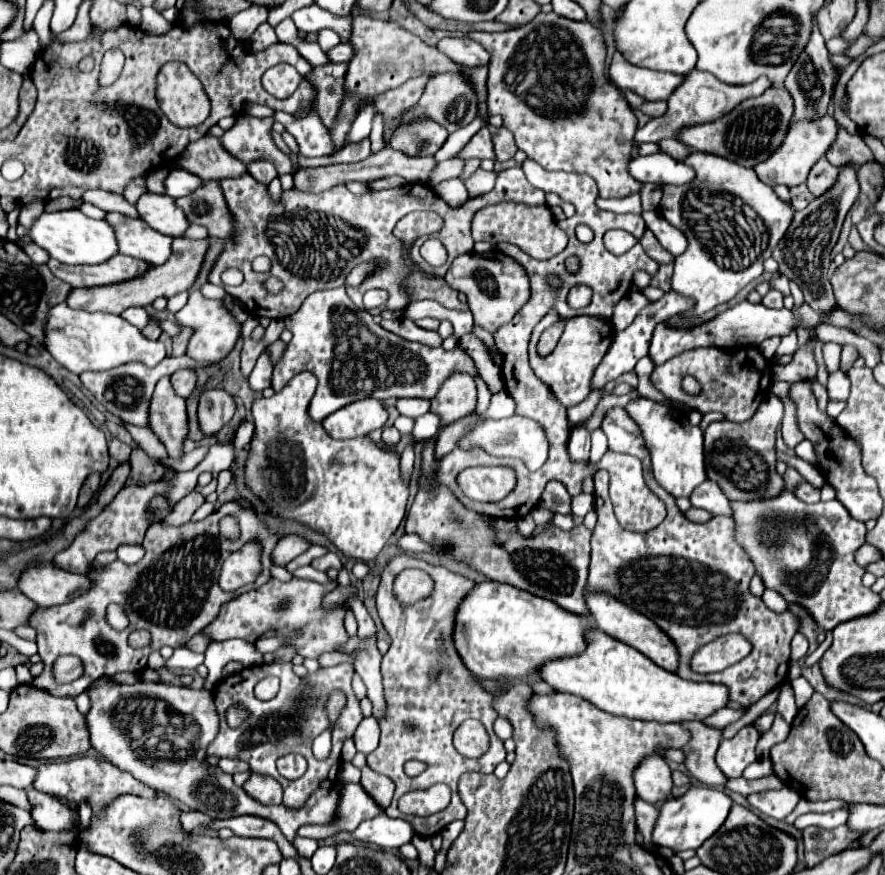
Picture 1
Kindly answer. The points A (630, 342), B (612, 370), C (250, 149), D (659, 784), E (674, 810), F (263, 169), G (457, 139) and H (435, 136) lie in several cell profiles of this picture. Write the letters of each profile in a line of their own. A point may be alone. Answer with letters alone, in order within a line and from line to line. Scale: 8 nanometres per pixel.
A B
C
D
E
F
G
H

